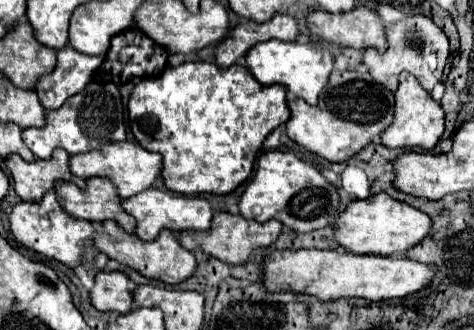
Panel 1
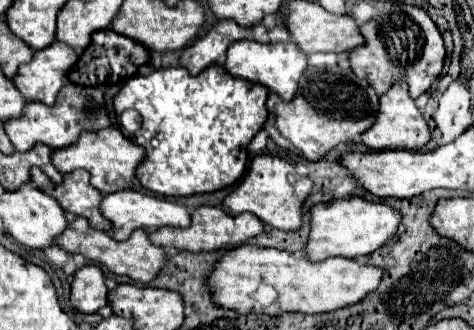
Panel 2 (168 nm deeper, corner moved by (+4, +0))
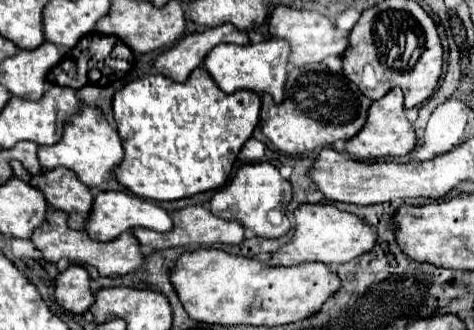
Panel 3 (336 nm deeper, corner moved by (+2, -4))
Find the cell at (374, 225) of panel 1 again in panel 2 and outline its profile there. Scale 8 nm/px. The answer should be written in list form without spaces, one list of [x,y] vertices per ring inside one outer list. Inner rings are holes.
[[[365,198],[333,200],[329,204],[317,204],[311,208],[311,234],[307,242],[307,256],[311,260],[325,260],[329,256],[359,258],[379,250],[401,224],[401,212],[381,202],[369,202]]]

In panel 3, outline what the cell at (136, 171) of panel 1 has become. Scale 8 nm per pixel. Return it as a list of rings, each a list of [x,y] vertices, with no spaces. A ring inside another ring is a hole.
[[[83,104],[83,110],[71,116],[67,120],[67,128],[63,128],[63,140],[51,148],[39,148],[39,164],[43,164],[45,170],[63,166],[73,170],[79,180],[87,186],[99,186],[103,182],[113,180],[113,168],[123,160],[123,146],[121,138],[115,126],[107,122],[103,112],[97,106]]]

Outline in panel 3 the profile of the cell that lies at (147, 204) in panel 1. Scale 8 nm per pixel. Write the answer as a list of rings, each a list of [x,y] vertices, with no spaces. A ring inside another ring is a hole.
[[[99,192],[93,198],[93,208],[91,208],[89,216],[87,216],[87,222],[85,222],[83,230],[93,240],[109,242],[109,240],[117,238],[121,232],[131,230],[135,226],[143,226],[143,228],[149,228],[149,230],[155,230],[155,232],[169,232],[173,228],[169,214],[163,208],[155,206],[153,202],[147,202],[143,198],[137,198],[137,196],[131,196],[127,192]]]

